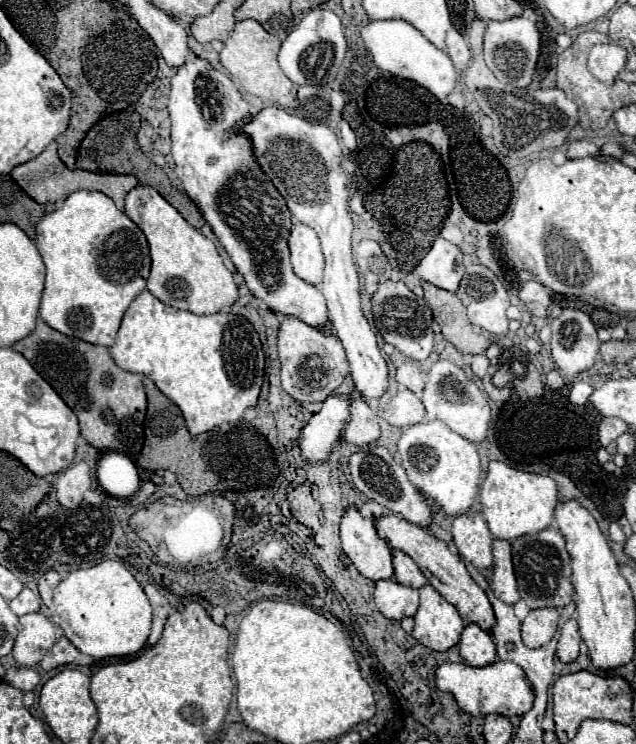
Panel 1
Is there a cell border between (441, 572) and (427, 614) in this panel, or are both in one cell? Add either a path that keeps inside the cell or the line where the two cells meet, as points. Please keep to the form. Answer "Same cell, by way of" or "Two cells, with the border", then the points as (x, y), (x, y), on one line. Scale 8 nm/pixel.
Two cells, with the border (428, 583), (447, 602), (450, 602), (457, 608), (459, 616), (466, 623)

